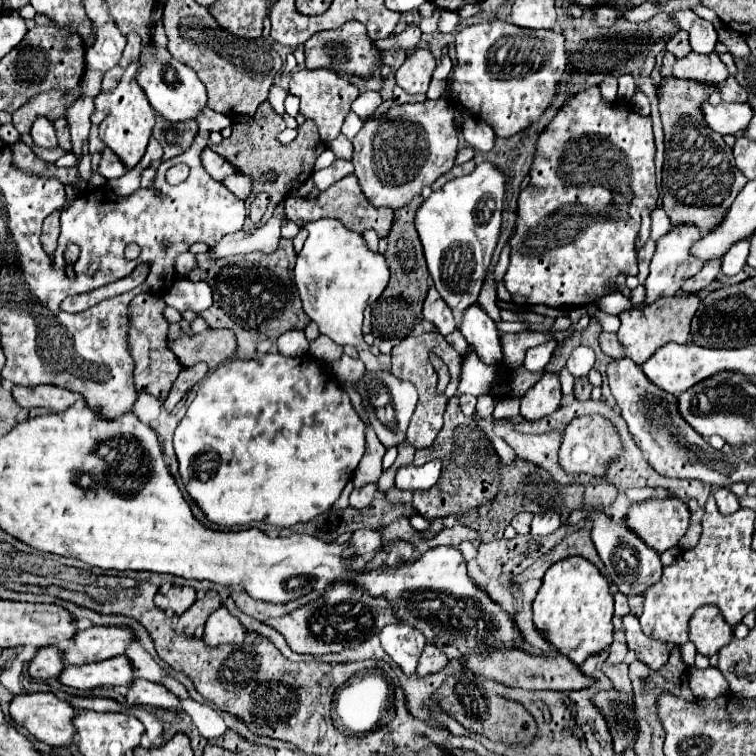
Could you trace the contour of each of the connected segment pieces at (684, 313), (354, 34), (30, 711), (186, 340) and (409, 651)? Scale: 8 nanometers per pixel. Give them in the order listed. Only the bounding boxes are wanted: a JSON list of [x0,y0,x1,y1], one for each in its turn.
[[618,295,702,365],[304,21,384,79],[10,693,76,747],[170,329,236,367],[380,623,426,675]]

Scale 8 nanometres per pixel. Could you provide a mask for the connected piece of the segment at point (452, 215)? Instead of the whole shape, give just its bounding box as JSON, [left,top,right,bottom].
[416,161,506,317]

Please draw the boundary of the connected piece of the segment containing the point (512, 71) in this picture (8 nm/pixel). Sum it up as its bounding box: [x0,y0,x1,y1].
[452,19,568,137]

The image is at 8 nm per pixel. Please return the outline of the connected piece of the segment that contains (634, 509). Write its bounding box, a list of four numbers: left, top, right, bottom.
[626,497,690,553]

